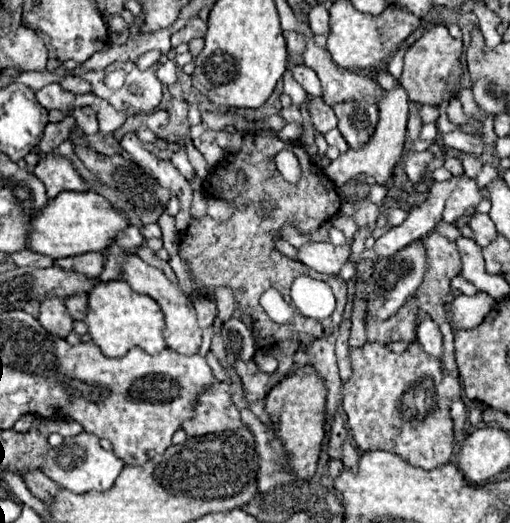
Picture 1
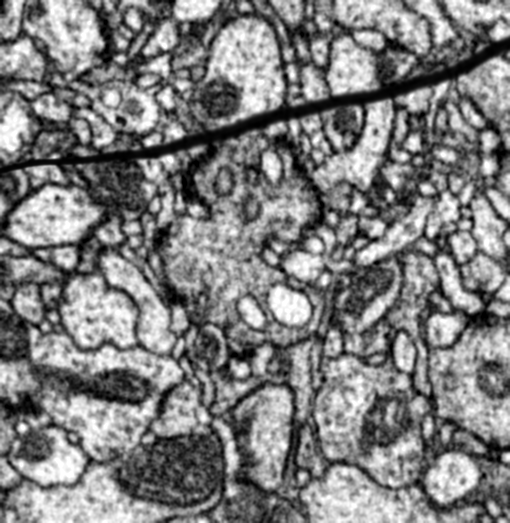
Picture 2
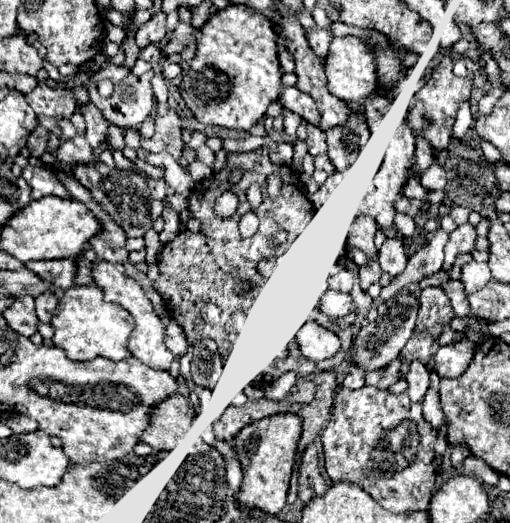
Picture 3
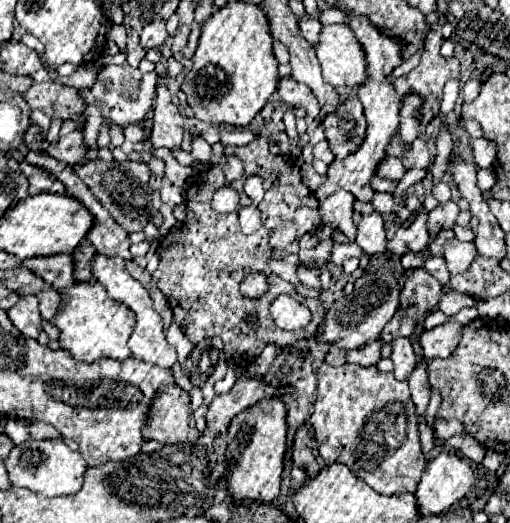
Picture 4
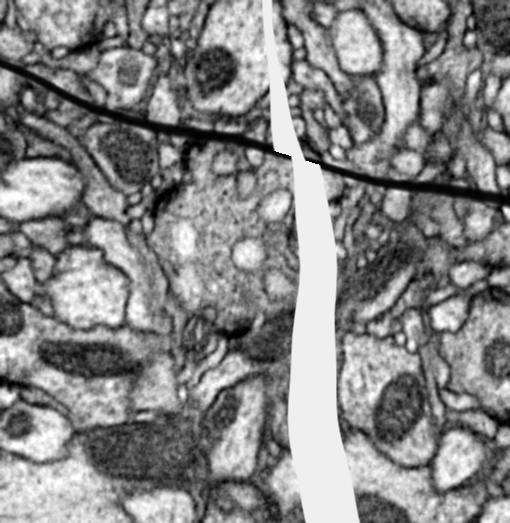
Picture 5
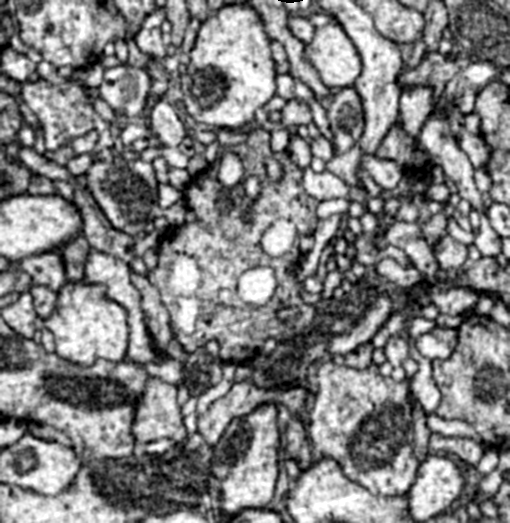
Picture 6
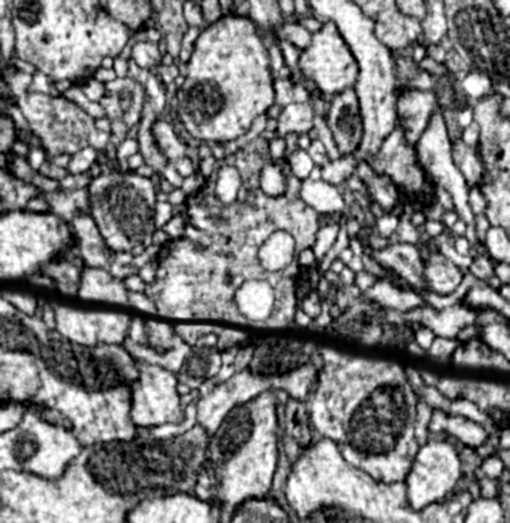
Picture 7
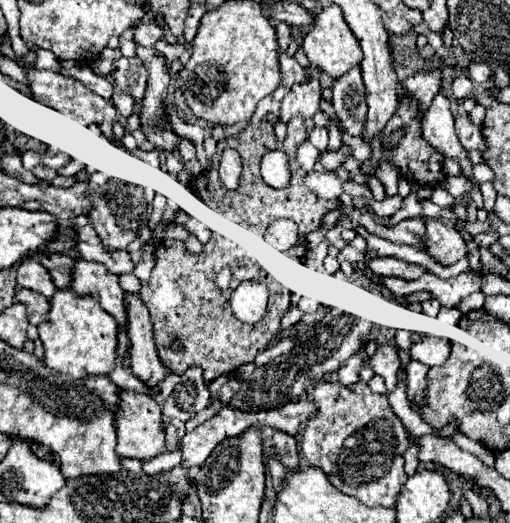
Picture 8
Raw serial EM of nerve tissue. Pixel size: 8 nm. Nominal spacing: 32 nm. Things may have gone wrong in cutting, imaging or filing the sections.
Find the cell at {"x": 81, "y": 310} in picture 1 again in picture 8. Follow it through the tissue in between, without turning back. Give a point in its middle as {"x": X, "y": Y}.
{"x": 37, "y": 306}

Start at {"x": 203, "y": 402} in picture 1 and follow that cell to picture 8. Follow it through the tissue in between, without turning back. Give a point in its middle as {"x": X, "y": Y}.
{"x": 139, "y": 421}

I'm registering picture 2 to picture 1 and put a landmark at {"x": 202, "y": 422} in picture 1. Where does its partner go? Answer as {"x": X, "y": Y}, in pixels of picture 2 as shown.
{"x": 172, "y": 425}

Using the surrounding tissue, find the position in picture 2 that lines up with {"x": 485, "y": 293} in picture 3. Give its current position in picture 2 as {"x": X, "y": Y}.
{"x": 471, "y": 264}

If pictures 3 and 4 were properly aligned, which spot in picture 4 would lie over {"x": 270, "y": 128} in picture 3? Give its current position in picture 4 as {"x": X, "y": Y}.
{"x": 269, "y": 120}

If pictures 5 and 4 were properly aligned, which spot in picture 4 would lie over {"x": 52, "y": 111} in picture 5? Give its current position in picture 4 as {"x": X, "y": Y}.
{"x": 53, "y": 149}

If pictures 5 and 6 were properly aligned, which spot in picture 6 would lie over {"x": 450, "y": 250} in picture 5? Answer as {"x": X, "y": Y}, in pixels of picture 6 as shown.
{"x": 432, "y": 282}

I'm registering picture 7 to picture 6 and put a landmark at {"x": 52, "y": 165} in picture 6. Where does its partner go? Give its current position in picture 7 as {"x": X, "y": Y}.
{"x": 50, "y": 180}

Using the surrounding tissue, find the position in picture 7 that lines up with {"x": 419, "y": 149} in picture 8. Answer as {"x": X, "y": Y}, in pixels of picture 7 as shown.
{"x": 413, "y": 171}

